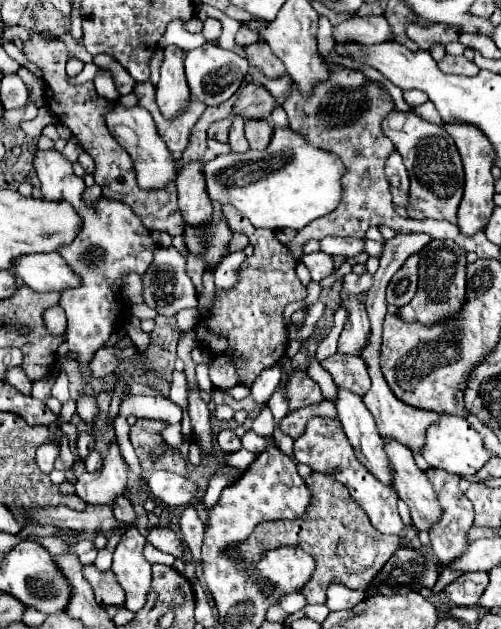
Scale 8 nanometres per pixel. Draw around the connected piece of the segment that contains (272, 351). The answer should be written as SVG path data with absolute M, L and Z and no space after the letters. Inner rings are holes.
M223 207L223 214L229 219L229 227L234 232L245 233L255 247L255 253L245 259L239 273L239 283L229 291L217 291L211 315L203 317L197 325L199 341L213 355L229 355L237 365L239 375L245 385L251 385L257 375L275 365L287 349L287 329L283 323L283 311L293 301L303 301L307 291L295 275L295 261L291 259L287 247L277 241L273 231L257 229L249 219L239 215L235 207ZM241 359L247 363L241 363Z

